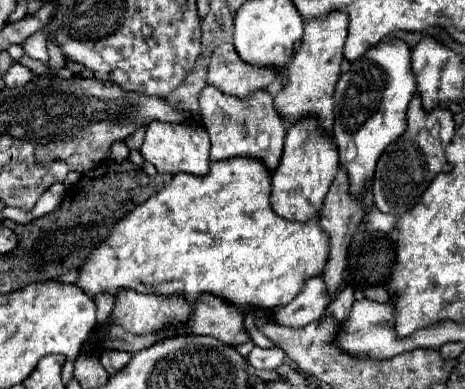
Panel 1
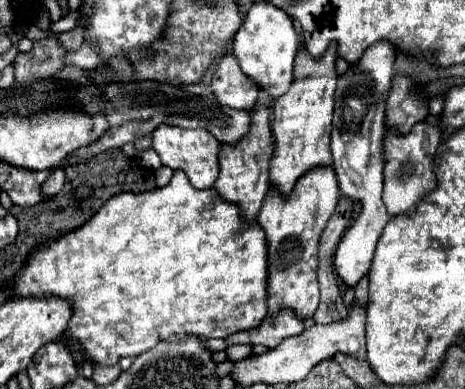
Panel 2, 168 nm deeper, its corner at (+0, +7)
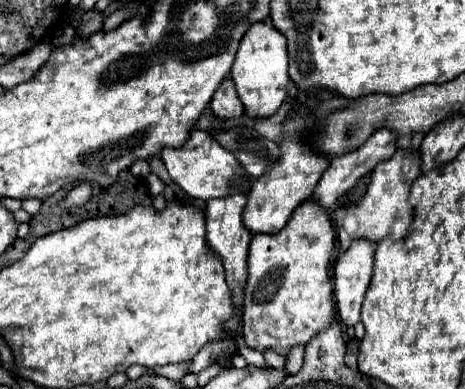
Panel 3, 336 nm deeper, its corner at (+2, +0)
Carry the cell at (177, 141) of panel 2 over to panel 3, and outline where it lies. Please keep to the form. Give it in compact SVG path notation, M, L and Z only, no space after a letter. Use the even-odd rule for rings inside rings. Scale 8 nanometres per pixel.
M193 130L187 144L183 148L163 148L161 158L169 170L171 180L181 186L185 194L197 200L209 200L209 198L225 198L233 192L249 192L251 190L251 178L241 168L239 160L217 140L213 140L207 132Z

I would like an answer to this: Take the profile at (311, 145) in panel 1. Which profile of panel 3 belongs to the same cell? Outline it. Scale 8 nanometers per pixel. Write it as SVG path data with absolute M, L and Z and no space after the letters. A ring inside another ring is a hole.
M313 200L303 202L287 222L287 226L277 234L255 234L249 244L249 260L247 270L249 278L245 284L245 304L243 304L243 332L245 344L253 350L265 352L267 348L275 350L283 358L289 356L291 348L301 344L307 346L309 338L315 332L321 332L333 324L337 318L333 284L329 278L329 262L335 244L335 230L331 226L329 214Z

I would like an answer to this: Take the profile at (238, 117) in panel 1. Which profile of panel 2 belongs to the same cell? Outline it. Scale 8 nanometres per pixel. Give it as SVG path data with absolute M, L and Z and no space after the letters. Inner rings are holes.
M255 105L249 111L249 115L251 115L249 133L243 139L239 139L235 145L221 143L219 177L213 187L225 201L239 203L243 209L243 215L247 219L255 219L261 209L261 201L263 201L265 193L269 191L269 167L271 167L273 149L275 149L275 137L271 133L271 125L269 125L269 115L271 115L269 107Z

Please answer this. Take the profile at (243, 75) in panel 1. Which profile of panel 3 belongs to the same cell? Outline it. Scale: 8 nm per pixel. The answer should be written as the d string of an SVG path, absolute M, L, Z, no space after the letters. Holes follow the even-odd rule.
M227 78L215 92L213 96L213 102L211 102L211 112L213 116L217 118L237 118L243 114L243 104L235 92L235 86L233 86L233 80Z

